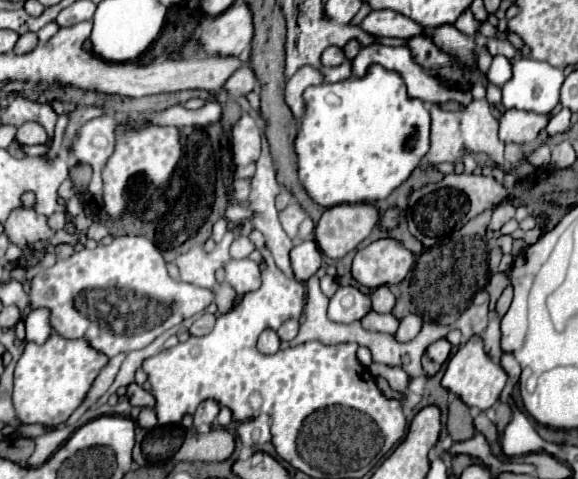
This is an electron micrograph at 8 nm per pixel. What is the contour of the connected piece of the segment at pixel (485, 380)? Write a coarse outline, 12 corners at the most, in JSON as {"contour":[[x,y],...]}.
{"contour":[[481,336],[459,346],[441,380],[487,410],[507,382]]}

